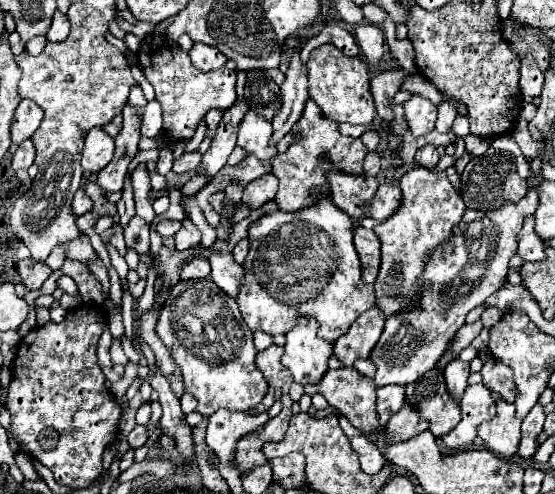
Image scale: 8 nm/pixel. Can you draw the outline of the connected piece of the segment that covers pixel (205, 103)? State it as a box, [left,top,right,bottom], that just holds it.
[139,35,237,143]

